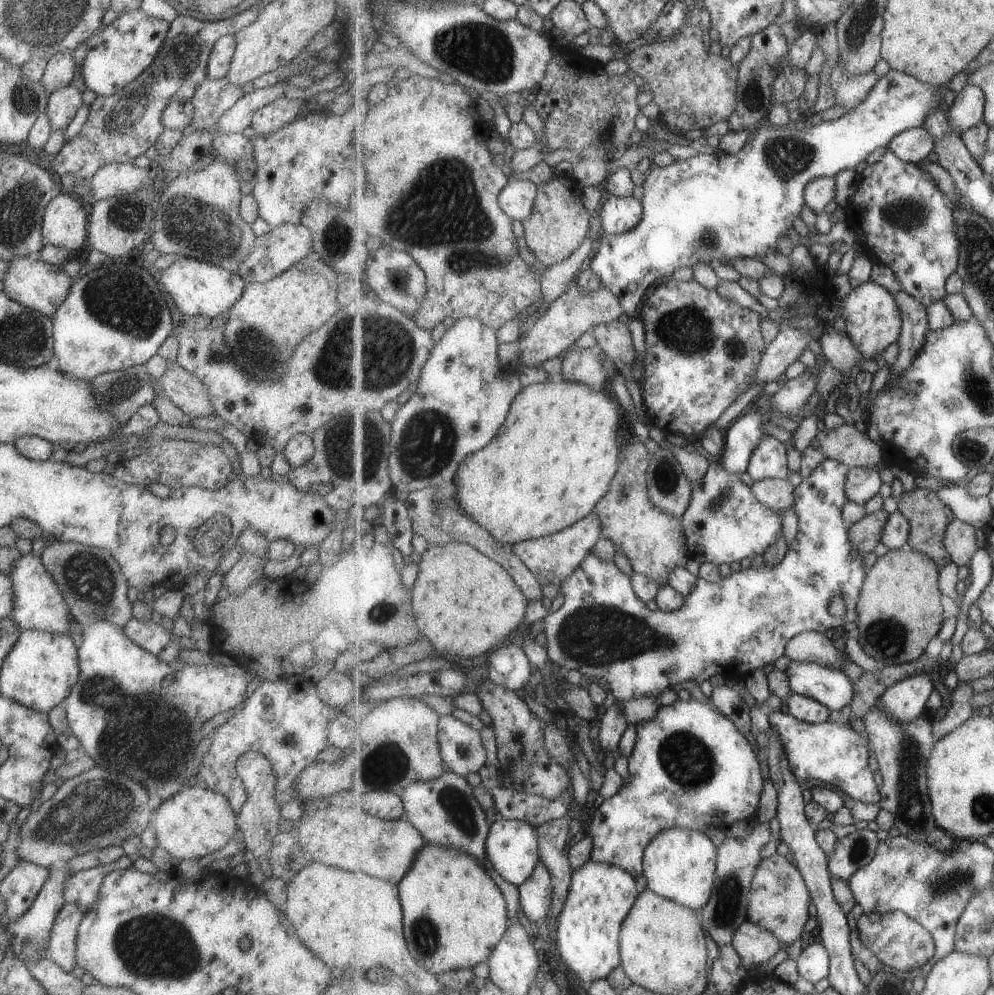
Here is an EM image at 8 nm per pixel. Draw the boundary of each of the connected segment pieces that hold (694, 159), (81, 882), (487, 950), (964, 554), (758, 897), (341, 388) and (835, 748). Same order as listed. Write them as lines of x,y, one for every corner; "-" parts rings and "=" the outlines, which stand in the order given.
890,70
863,104
839,119
822,121
816,127
801,130
764,122
756,127
740,152
696,152
687,159
676,159
670,166
653,165
644,184
644,220
634,230
621,235
606,232
590,268
602,279
604,287
611,288
621,297
629,318
640,314
640,304
646,300
650,286
654,286
662,276
672,277
682,266
696,268
699,262
728,264
739,257
764,261
778,253
780,238
788,236
798,218
802,218
807,204
807,188
814,179
836,177
843,170
855,169
874,150
888,147
905,130
921,127
944,101
938,94
938,88
902,71
=
124,854
114,862
73,873
63,888
66,902
76,903
84,912
93,910
105,876
118,869
127,869
131,864
131,858
=
428,842
400,888
405,908
405,931
411,951
416,960
434,975
460,968
474,970
480,963
489,960
508,932
510,910
504,892
486,867
466,851
=
956,519
950,523
945,538
946,546
953,560
960,566
973,563
978,550
978,529
966,521
=
776,853
765,858
757,868
757,875
753,882
753,899
749,908
749,918
756,924
775,932
780,940
796,942
804,935
804,926
812,912
813,893
809,889
805,873
796,862
791,862
=
369,292
367,297
356,299
350,302
348,306
340,307
334,316
330,317
328,322
325,322
316,332
309,334
304,342
301,342
296,348
296,352
292,354
292,360
288,362
288,368
283,372
283,375
278,381
268,383
267,381
255,381
252,377
248,377
236,362
236,356
232,354
231,348
226,344
225,334
218,329
208,326
200,330
185,329
177,336
179,340
179,353
175,358
177,364
185,368
188,372
194,373
206,386
207,391
211,396
211,403
214,407
215,414
223,418
227,423
234,425
240,432
243,432
248,438
252,438
259,446
272,446
274,450
282,452
287,445
287,442
297,434
312,435
315,430
318,430
326,421
334,418
336,414
349,410
351,413
375,413
387,412
389,408
396,408
396,400
402,392
406,390
414,390
420,382
425,366
429,363
430,357
433,355
437,343
432,338
432,332
424,327
421,327
415,320
397,306
383,301
380,297
=
782,711
770,715
770,724
781,734
792,768
804,783
832,784
865,803
880,804
883,794
876,782
875,771
870,766
868,744
871,740
866,738
867,734
856,732
851,725
843,726
829,721
812,724

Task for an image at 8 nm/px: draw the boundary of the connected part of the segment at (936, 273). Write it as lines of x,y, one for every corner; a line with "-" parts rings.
889,150
880,161
868,166
860,174
858,192
845,211
847,222
859,236
864,249
875,261
894,270
902,290
915,296
927,307
947,297
947,282
960,266
963,242
957,232
957,217
952,204
927,169
921,169
919,163
905,161

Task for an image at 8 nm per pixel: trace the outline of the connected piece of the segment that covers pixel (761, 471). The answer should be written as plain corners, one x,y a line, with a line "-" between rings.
766,435
764,440
756,447
751,458
749,474
754,481
771,478
790,478
788,466
788,448
776,436

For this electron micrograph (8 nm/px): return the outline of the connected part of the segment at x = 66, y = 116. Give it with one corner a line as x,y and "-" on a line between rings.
68,85
49,95
46,114
52,132
63,131
82,108
82,94
76,87

